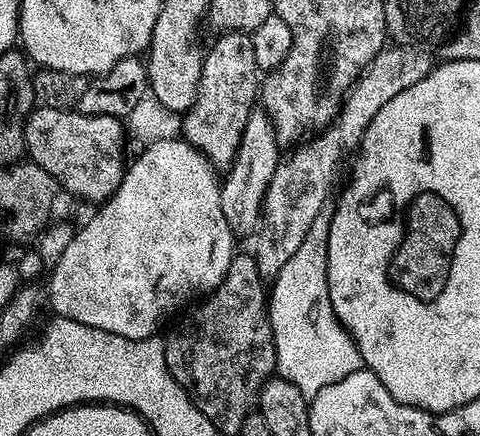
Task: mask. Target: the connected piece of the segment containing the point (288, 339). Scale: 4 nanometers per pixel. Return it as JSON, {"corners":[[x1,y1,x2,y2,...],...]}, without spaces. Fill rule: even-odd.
{"corners":[[323,209,312,221,308,237,300,241,296,253,288,257,284,269,272,280,268,291,268,314,276,349,276,371,292,381,300,393,312,397,322,387,338,383,344,377,363,370,362,354,332,309,328,293,328,233,331,212]]}

